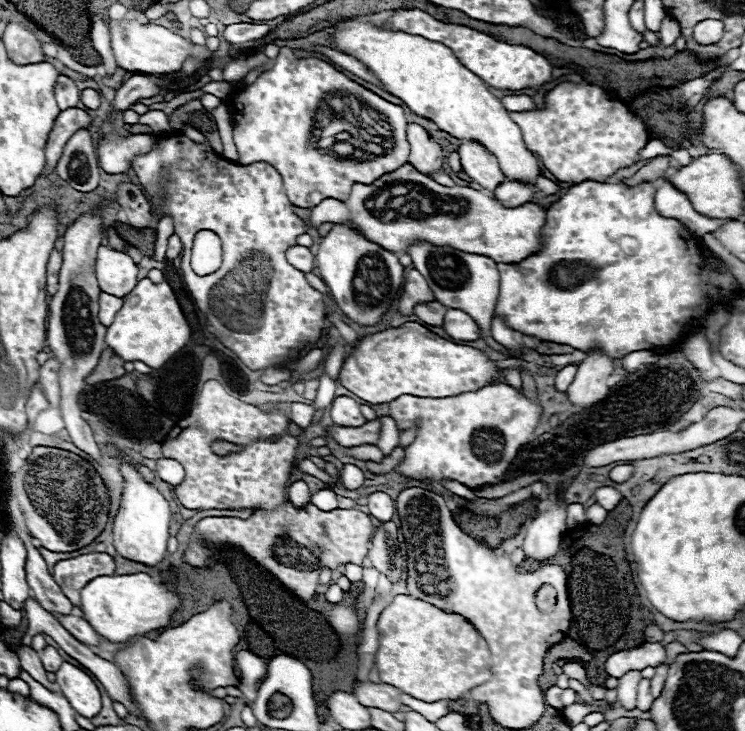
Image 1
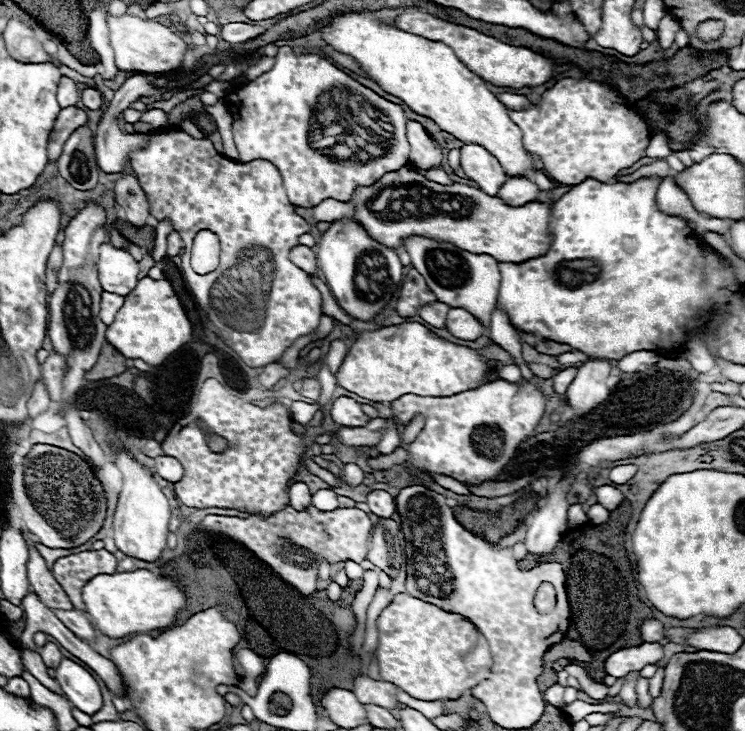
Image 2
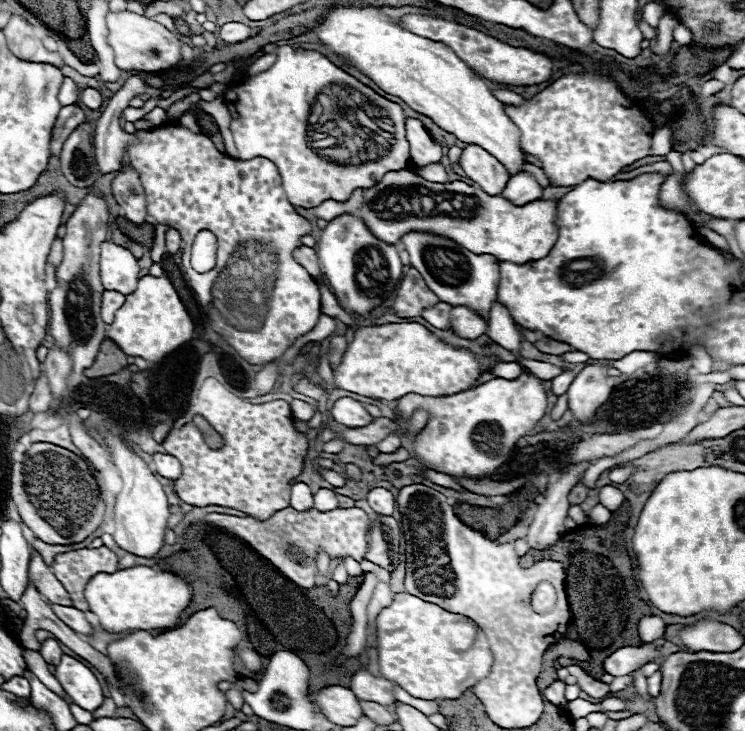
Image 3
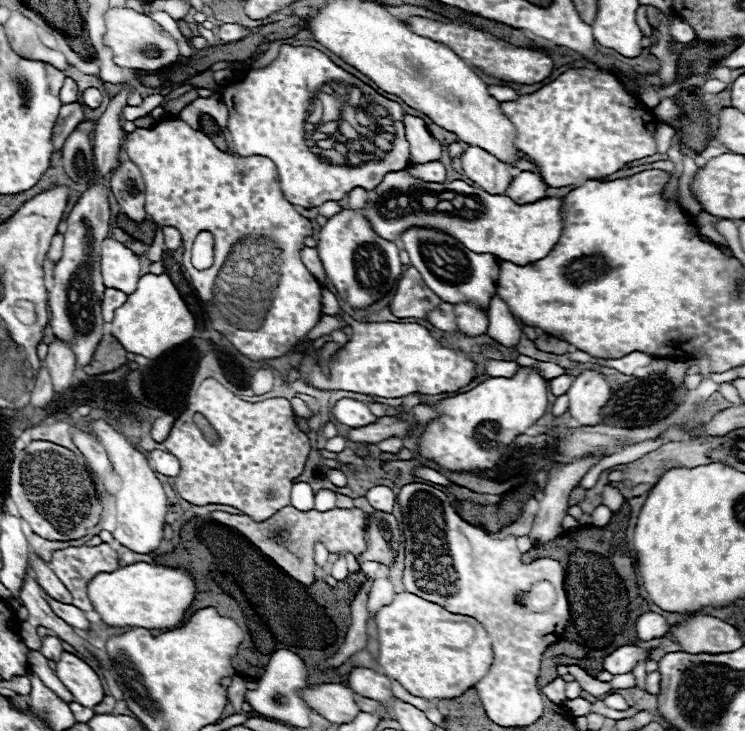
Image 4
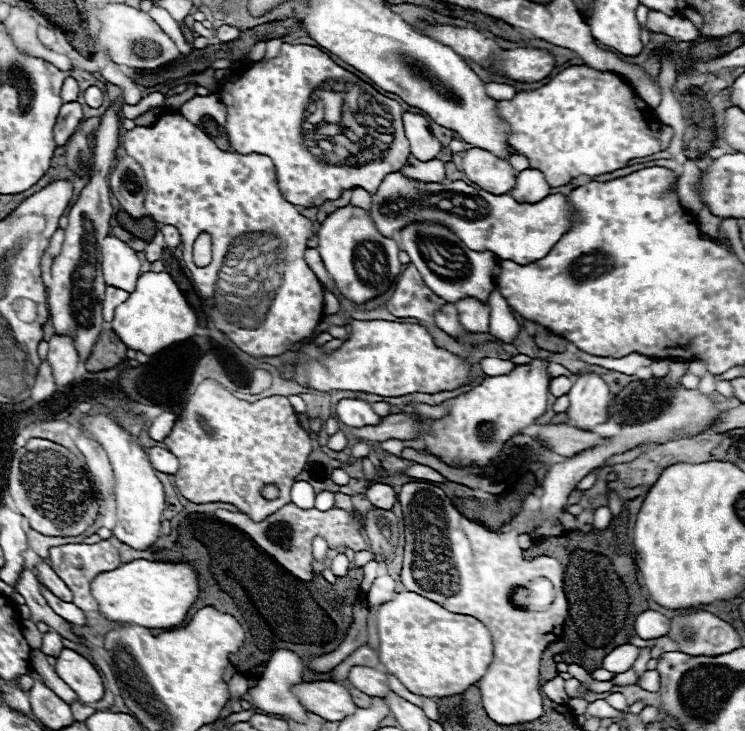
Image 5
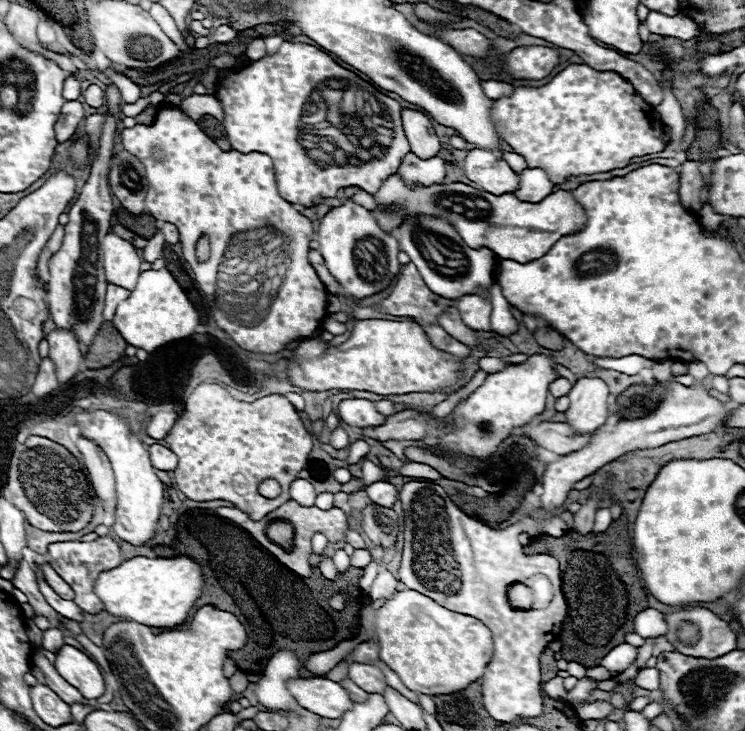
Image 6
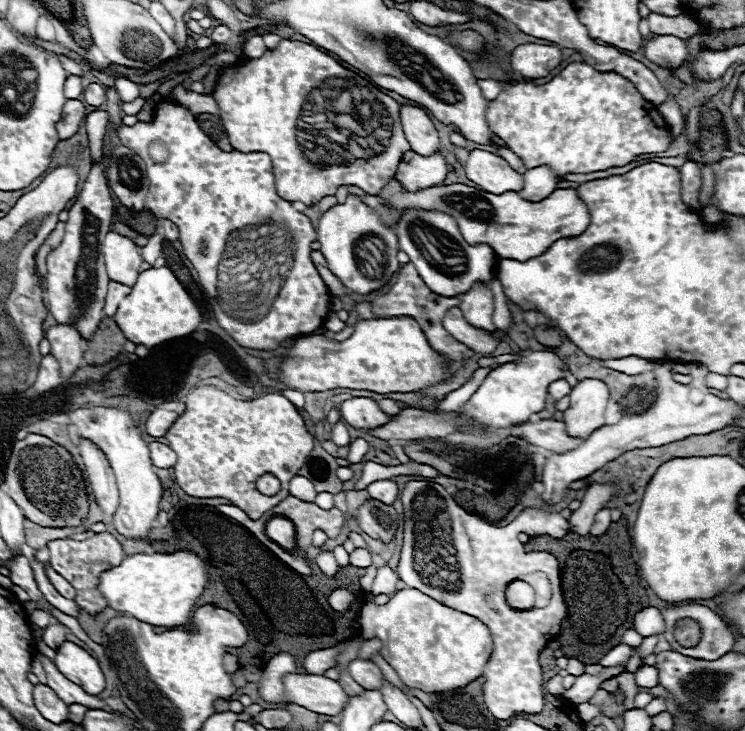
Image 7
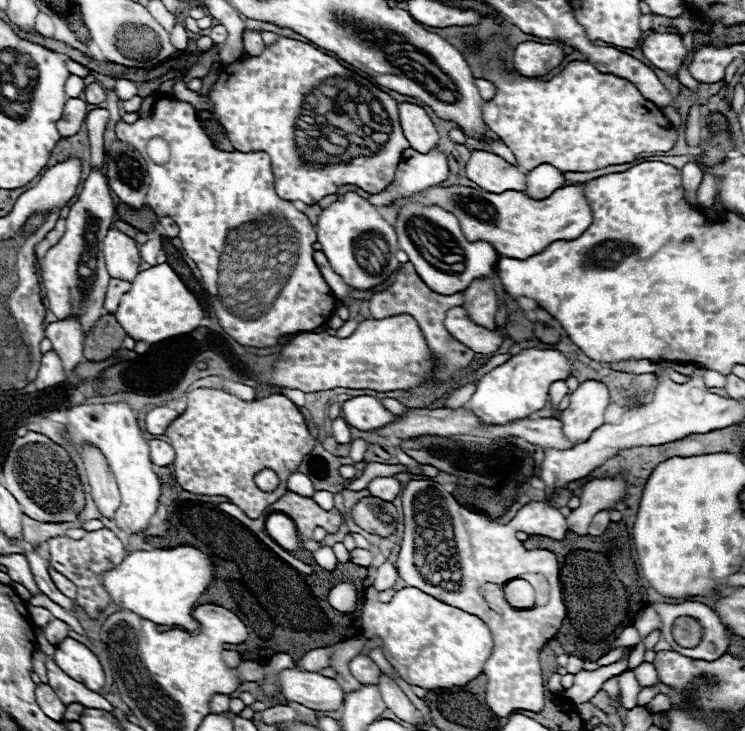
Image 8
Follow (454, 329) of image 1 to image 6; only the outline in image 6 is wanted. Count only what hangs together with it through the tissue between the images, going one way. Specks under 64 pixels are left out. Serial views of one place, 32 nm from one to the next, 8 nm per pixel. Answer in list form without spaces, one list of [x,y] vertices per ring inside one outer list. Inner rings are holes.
[[[490,292],[484,294],[466,294],[458,300],[456,308],[462,314],[462,320],[466,326],[472,330],[484,330],[490,332],[490,314],[492,314],[492,302],[490,302]]]

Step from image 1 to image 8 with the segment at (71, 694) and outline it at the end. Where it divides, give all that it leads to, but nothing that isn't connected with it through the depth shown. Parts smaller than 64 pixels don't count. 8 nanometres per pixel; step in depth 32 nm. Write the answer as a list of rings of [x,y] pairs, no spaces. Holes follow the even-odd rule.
[[[68,636],[62,640],[62,644],[56,646],[54,660],[68,676],[82,680],[90,690],[100,692],[104,686],[104,668],[98,656],[86,644]]]

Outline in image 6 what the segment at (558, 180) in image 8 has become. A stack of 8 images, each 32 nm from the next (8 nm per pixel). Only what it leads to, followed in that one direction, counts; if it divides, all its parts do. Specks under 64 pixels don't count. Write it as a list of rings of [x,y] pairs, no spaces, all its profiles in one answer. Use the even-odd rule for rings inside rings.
[[[526,168],[520,174],[520,188],[514,192],[520,200],[530,200],[530,202],[538,202],[544,200],[548,194],[552,194],[554,184],[548,178],[546,170],[542,168]]]

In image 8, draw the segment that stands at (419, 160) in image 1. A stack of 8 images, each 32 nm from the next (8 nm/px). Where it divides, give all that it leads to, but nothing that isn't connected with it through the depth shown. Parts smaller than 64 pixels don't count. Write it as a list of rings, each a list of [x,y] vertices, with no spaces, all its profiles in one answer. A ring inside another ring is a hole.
[[[400,102],[398,104],[398,116],[400,116],[400,126],[410,142],[410,146],[422,154],[432,150],[438,144],[438,132],[426,114],[426,110],[420,104],[412,102]]]

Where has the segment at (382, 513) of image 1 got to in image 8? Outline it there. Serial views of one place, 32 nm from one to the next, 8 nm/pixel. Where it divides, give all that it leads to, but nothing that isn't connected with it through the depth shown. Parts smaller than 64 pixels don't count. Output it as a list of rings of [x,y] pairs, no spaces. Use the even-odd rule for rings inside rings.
[[[384,476],[384,478],[374,478],[370,484],[368,484],[368,492],[372,496],[378,496],[386,502],[392,502],[398,494],[400,494],[402,486],[400,486],[400,480],[396,476]]]

